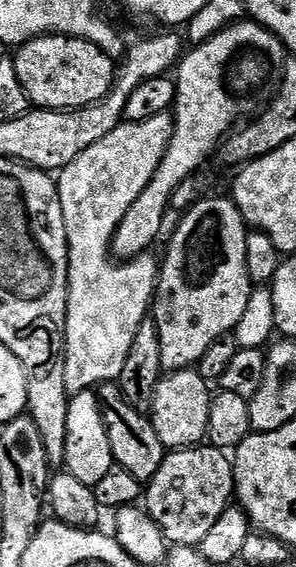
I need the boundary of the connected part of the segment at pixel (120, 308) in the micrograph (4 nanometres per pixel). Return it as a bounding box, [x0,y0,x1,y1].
[57,113,174,395]

